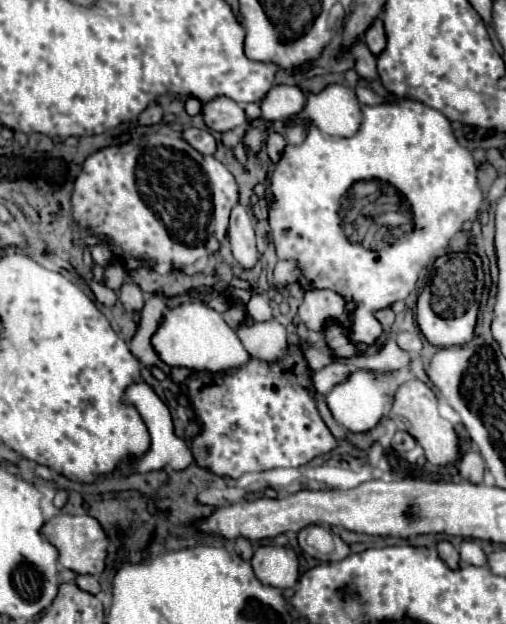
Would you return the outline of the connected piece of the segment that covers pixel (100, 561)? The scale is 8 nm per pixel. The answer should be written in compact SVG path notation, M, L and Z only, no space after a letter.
M58 514L44 522L42 526L42 536L58 550L58 562L76 572L76 574L100 574L104 570L104 560L106 560L106 546L108 538L92 516L70 516L70 514Z

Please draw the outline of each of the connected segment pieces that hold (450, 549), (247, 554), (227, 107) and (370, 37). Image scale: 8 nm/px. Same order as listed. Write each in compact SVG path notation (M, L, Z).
M442 540L442 542L438 544L438 554L440 554L440 558L442 558L452 570L458 570L458 568L460 568L460 554L458 554L458 550L456 550L450 542Z
M242 536L234 540L234 550L236 550L236 554L240 554L240 558L244 558L244 560L250 560L252 554L254 554L252 542L250 542L248 538L242 538Z
M214 98L202 106L202 116L208 128L216 132L226 132L232 130L234 126L244 126L246 124L246 114L244 110L230 98Z
M376 20L376 22L368 28L364 40L366 40L366 44L368 44L368 48L370 48L370 52L372 52L374 56L378 56L378 54L384 50L384 46L386 46L386 34L384 34L384 26L382 26L380 20Z

